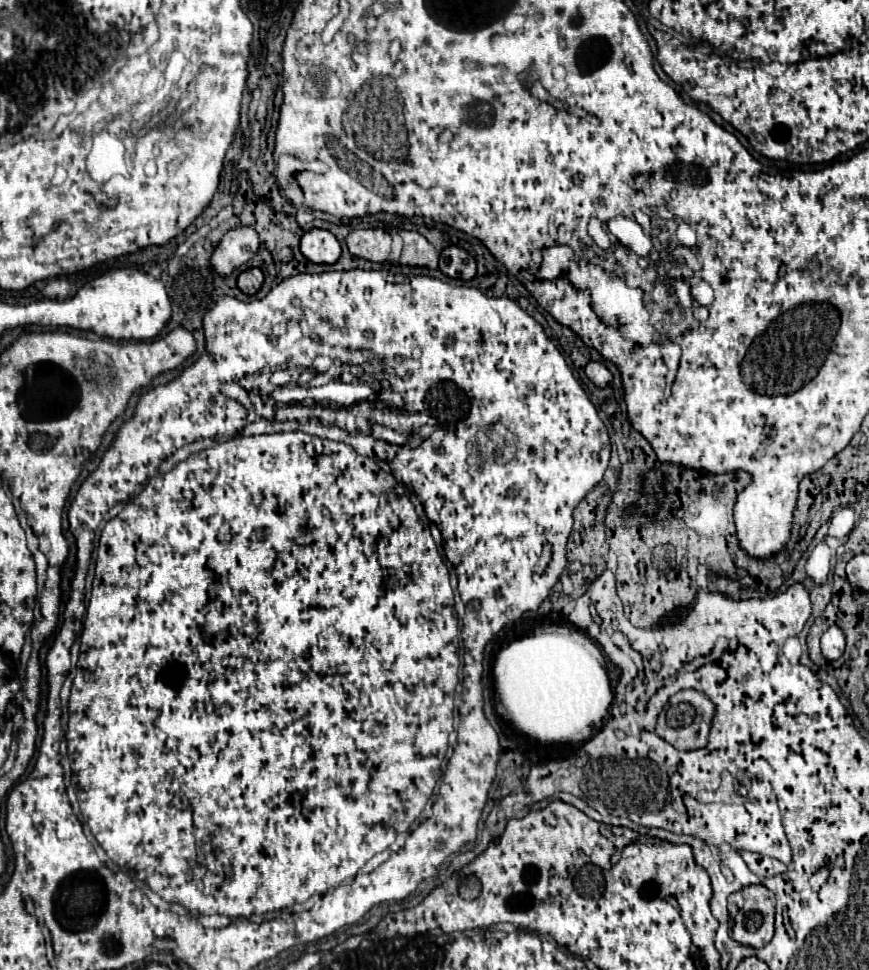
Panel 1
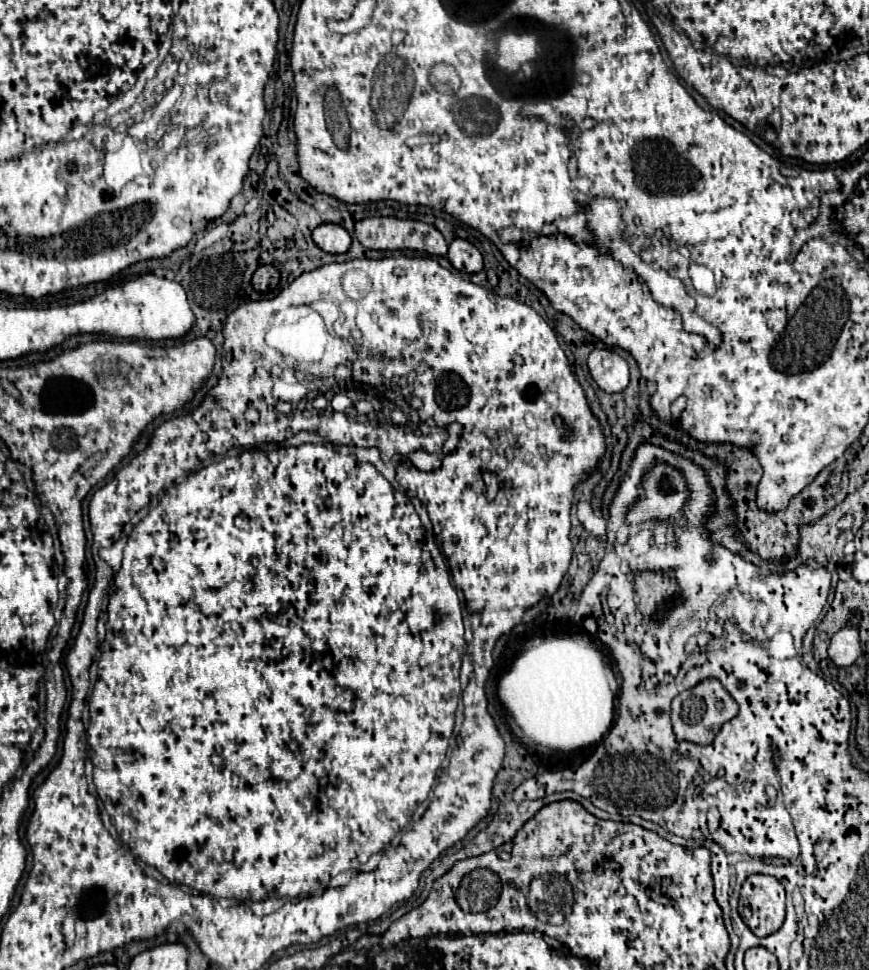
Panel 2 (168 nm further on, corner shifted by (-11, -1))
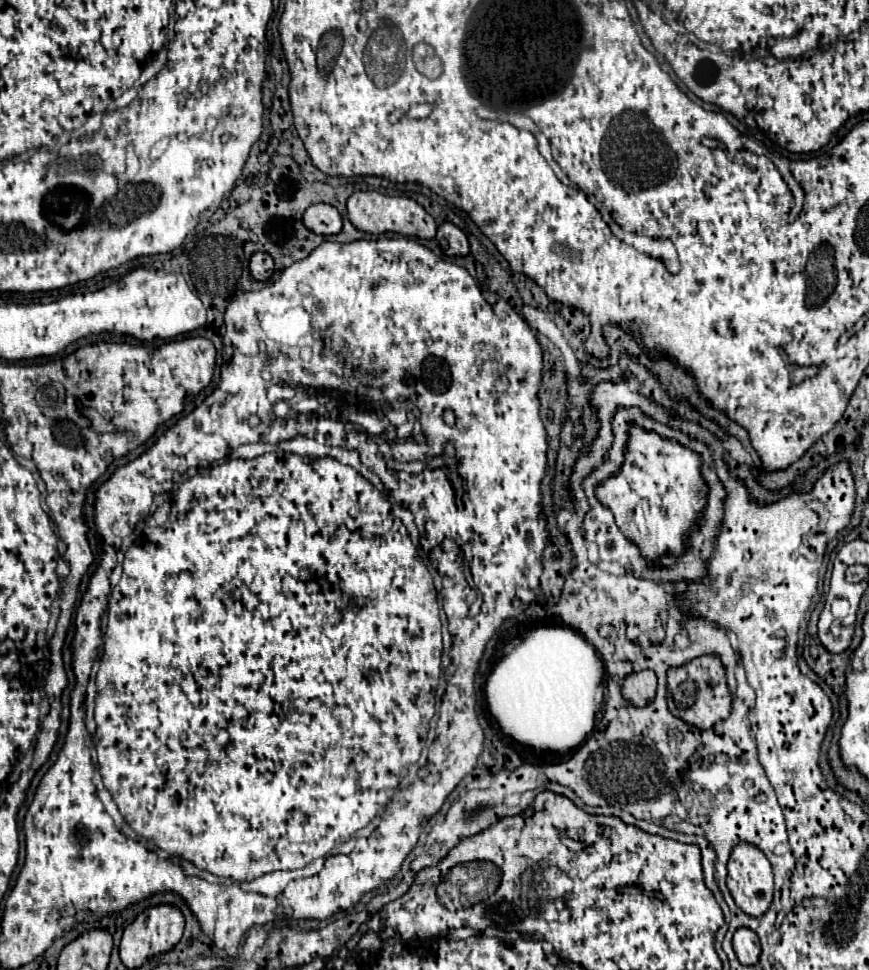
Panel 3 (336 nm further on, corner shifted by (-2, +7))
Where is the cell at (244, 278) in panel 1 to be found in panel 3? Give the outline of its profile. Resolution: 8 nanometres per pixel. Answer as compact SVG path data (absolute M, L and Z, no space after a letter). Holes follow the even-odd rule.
M256 253L250 259L250 273L256 281L268 281L274 273L274 261L268 253Z

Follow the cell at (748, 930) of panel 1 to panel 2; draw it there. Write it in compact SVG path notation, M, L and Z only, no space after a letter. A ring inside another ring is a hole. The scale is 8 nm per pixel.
M759 873L749 875L741 887L741 901L749 901L751 917L747 919L747 927L757 937L765 937L765 935L779 931L779 927L785 921L785 889L779 883L779 879L775 879L771 875L759 875Z

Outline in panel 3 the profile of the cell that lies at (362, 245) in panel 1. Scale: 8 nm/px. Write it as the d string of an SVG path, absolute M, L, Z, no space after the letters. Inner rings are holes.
M376 191L354 193L348 199L348 217L358 231L372 233L372 235L400 233L400 235L418 237L418 239L434 239L434 235L436 235L434 219L424 211L422 205L418 205L416 201L406 199L406 197L388 197L388 195L382 195Z

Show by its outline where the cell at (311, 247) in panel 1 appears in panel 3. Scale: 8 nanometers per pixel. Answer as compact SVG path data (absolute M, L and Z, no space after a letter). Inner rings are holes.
M318 203L306 209L304 225L318 235L336 235L342 231L342 217L332 205Z

